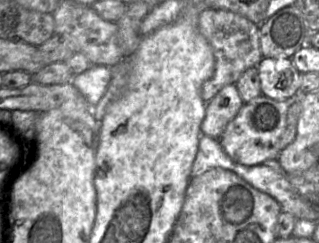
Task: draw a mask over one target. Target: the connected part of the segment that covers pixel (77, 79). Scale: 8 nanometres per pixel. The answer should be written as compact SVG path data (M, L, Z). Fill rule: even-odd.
M94 65L85 72L74 75L71 83L83 94L91 106L96 106L105 94L111 78L110 67Z

